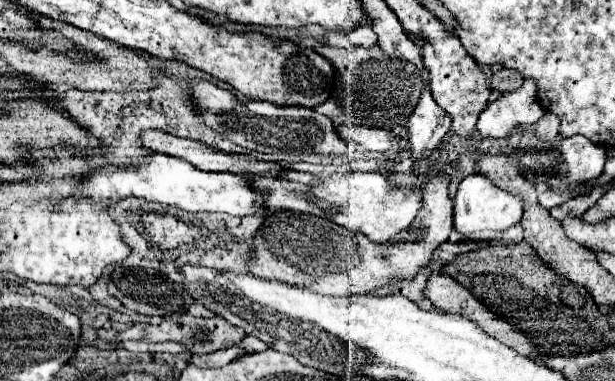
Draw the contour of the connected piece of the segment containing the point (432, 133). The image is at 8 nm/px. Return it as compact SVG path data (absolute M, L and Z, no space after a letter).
M430 87L422 89L418 105L414 107L406 127L408 127L408 141L412 147L412 155L416 161L430 159L442 137L450 131L452 119L440 105L434 101Z

